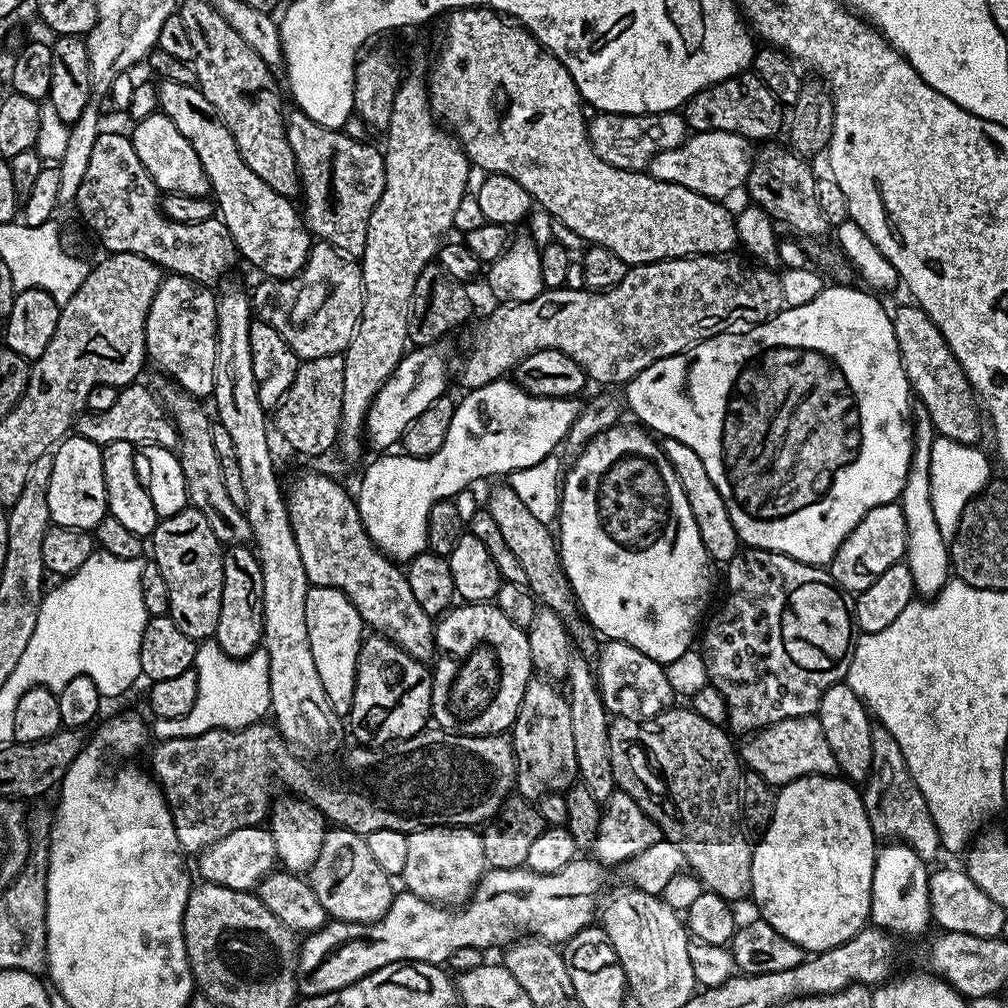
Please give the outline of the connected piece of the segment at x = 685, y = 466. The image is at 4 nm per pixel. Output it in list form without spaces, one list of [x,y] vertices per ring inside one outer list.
[[[665,439],[662,447],[664,457],[672,465],[676,477],[682,482],[684,493],[690,502],[690,510],[694,514],[694,522],[698,522],[700,537],[709,557],[717,565],[719,565],[718,563],[720,566],[728,565],[737,552],[741,551],[740,536],[734,530],[734,522],[730,522],[730,514],[726,510],[726,502],[722,502],[722,494],[718,494],[714,482],[710,482],[710,474],[706,474],[706,466],[702,466],[702,458],[698,458],[698,454],[694,454],[694,450],[690,450],[690,446],[677,440]]]

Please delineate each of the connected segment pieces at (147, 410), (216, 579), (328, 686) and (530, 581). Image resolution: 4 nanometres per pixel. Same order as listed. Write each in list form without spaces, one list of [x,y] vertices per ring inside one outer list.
[[[137,382],[119,389],[110,410],[81,412],[76,417],[75,435],[101,446],[110,442],[130,442],[133,446],[153,444],[154,446],[175,449],[178,444],[176,423],[161,404],[159,395],[153,389],[151,392],[150,389],[143,388],[142,384]]]
[[[191,506],[173,516],[163,517],[150,537],[151,559],[158,570],[162,570],[162,578],[166,578],[168,615],[178,630],[194,641],[203,642],[215,637],[224,585],[225,555],[219,538],[214,530],[210,530],[210,522]]]
[[[313,587],[306,594],[306,634],[314,654],[314,666],[318,666],[318,678],[322,678],[326,698],[340,714],[347,713],[352,706],[356,689],[356,659],[360,657],[365,632],[364,619],[345,592],[332,587]]]
[[[511,486],[500,488],[486,504],[486,511],[498,522],[498,530],[502,530],[502,538],[506,538],[506,546],[514,550],[514,558],[524,571],[525,581],[533,596],[537,597],[543,607],[554,610],[565,622],[572,622],[578,616],[578,605],[572,594],[572,585],[569,584],[567,576],[560,562],[560,549],[557,537],[549,525],[538,522],[522,502]]]

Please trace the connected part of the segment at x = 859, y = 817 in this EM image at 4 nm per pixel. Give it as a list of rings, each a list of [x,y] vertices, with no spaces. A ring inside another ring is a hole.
[[[799,776],[789,784],[783,785],[775,793],[772,818],[768,821],[767,828],[763,829],[760,845],[757,843],[752,850],[752,891],[751,899],[756,899],[756,904],[760,907],[759,915],[778,934],[790,938],[798,947],[803,948],[805,953],[815,954],[825,952],[858,934],[869,923],[872,915],[872,879],[874,878],[874,866],[876,865],[876,854],[878,851],[878,837],[872,832],[872,827],[868,821],[868,809],[864,806],[864,796],[859,792],[855,783],[847,779],[831,776]]]

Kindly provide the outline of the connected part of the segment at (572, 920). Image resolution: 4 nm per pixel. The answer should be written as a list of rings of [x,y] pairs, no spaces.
[[[527,866],[522,868],[492,868],[491,870],[485,871],[480,883],[476,885],[476,891],[471,899],[469,899],[463,906],[457,908],[438,904],[430,900],[423,900],[407,890],[397,891],[392,897],[390,910],[385,914],[384,919],[382,920],[376,920],[373,924],[355,924],[349,920],[332,920],[325,924],[324,927],[319,928],[317,932],[307,933],[307,935],[303,937],[302,943],[298,948],[298,972],[300,975],[298,980],[299,991],[303,993],[304,996],[321,996],[322,994],[337,992],[346,986],[350,986],[354,982],[358,982],[362,978],[366,978],[371,972],[377,972],[391,964],[415,962],[418,964],[435,964],[437,966],[444,966],[449,963],[451,956],[457,953],[459,949],[478,947],[483,950],[489,950],[489,948],[498,947],[499,944],[502,944],[501,946],[508,946],[521,938],[527,937],[529,934],[537,940],[544,940],[548,944],[553,944],[555,946],[567,945],[569,940],[573,940],[581,930],[589,927],[598,916],[598,900],[596,904],[595,898],[592,897],[596,892],[595,882],[592,880],[579,880],[576,876],[567,876],[568,875],[563,876],[560,874],[547,876],[541,872],[531,872]]]

